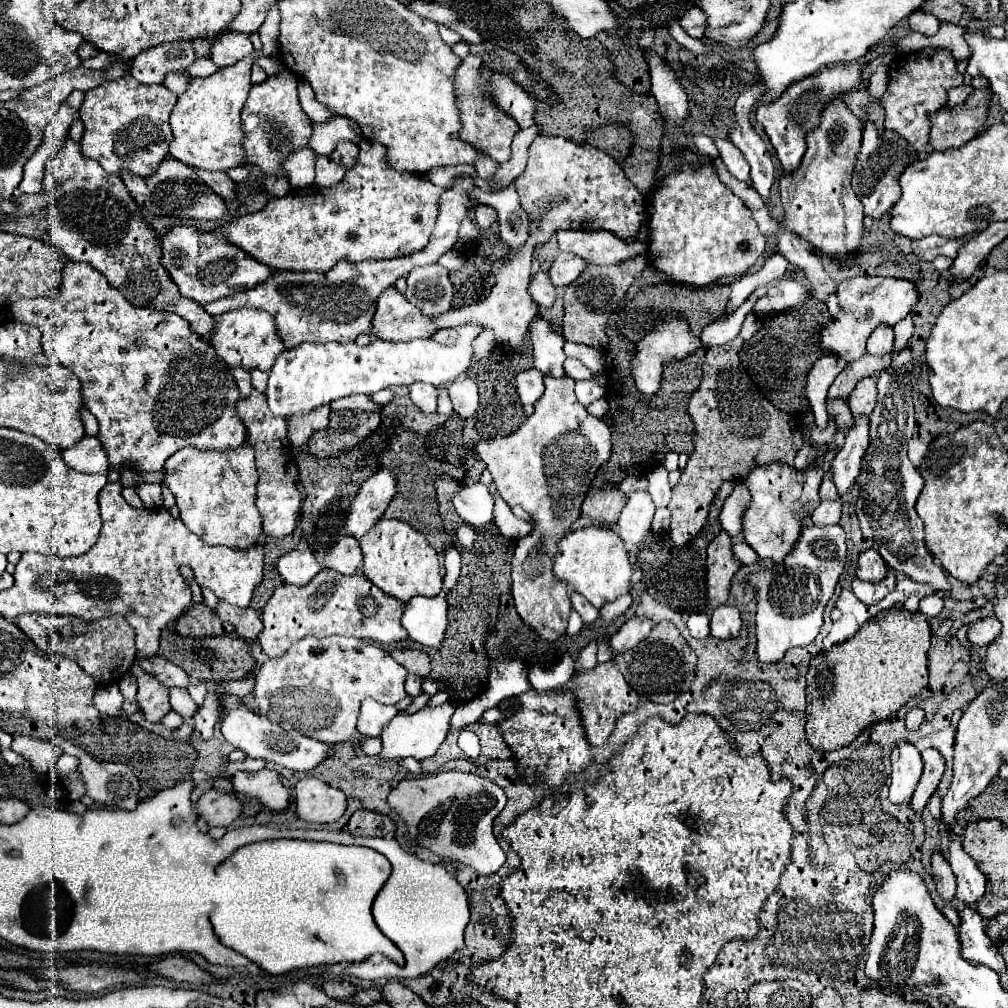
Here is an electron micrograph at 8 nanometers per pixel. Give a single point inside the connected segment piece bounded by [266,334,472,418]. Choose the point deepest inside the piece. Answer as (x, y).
(311, 375)

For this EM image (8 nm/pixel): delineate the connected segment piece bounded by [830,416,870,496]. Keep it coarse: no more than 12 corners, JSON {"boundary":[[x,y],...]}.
{"boundary":[[858,416],[830,472],[844,496],[868,448],[868,418]]}

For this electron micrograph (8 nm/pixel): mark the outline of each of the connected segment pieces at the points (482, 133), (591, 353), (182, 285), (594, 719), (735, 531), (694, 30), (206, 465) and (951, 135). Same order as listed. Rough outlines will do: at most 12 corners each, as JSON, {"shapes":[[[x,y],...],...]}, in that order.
{"shapes":[[[468,54],[454,88],[458,136],[500,164],[518,122],[494,104],[482,58]],[[566,342],[568,358],[578,358],[594,374],[604,372],[600,350]],[[172,224],[162,260],[206,304],[270,278],[220,232]],[[612,660],[576,672],[558,690],[574,694],[592,746],[638,706]],[[744,484],[726,498],[720,524],[730,538],[742,532],[742,514],[750,502]],[[698,8],[684,12],[678,24],[688,36],[704,36],[706,16]],[[182,448],[162,486],[210,546],[260,542],[254,448]],[[992,90],[930,116],[930,146],[960,148],[984,126]]]}

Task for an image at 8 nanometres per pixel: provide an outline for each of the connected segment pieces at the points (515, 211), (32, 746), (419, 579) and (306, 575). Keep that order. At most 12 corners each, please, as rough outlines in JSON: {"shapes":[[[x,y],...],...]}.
{"shapes":[[[514,181],[490,194],[502,240],[514,250],[528,238],[528,215]],[[14,736],[12,750],[36,772],[48,772],[62,756],[50,740]],[[400,520],[360,540],[362,572],[408,602],[438,596],[440,560]],[[308,550],[278,558],[286,584],[304,586],[322,570]]]}

